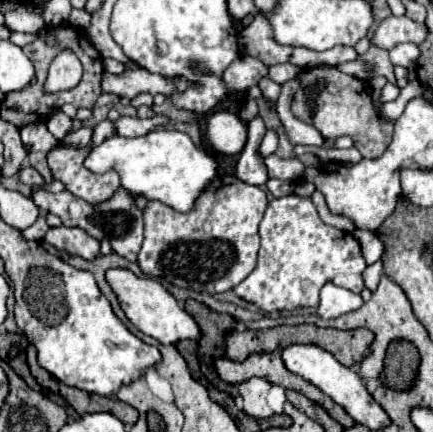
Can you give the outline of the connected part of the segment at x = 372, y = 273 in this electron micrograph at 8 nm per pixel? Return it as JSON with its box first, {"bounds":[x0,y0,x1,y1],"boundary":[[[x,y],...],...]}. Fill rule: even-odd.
{"bounds":[363,261,383,291],"boundary":[[[381,261],[373,263],[373,265],[367,265],[367,269],[363,271],[363,279],[365,279],[365,287],[375,291],[377,285],[379,285],[379,277],[383,273],[383,267],[381,267]]]}

